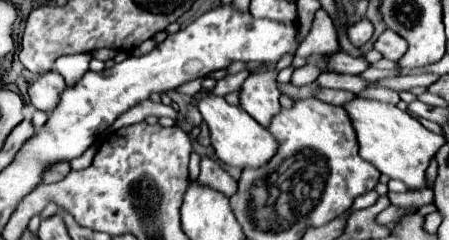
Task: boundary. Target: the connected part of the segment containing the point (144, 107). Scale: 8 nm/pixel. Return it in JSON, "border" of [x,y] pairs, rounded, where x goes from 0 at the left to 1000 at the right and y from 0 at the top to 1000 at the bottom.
{"border":[[[327,413],[290,450],[263,488],[263,496],[258,496],[258,504],[241,529],[232,554],[223,558],[216,579],[225,579],[234,563],[261,546],[276,525],[321,504],[332,483],[379,488],[392,496],[394,475],[396,467],[381,438],[365,438]]]}

